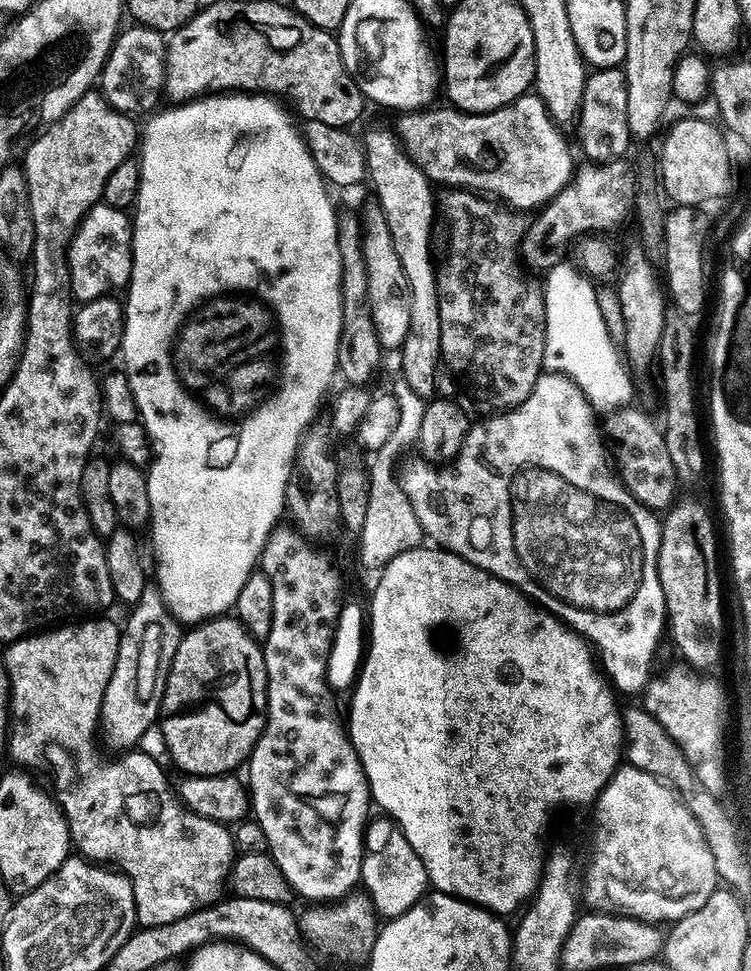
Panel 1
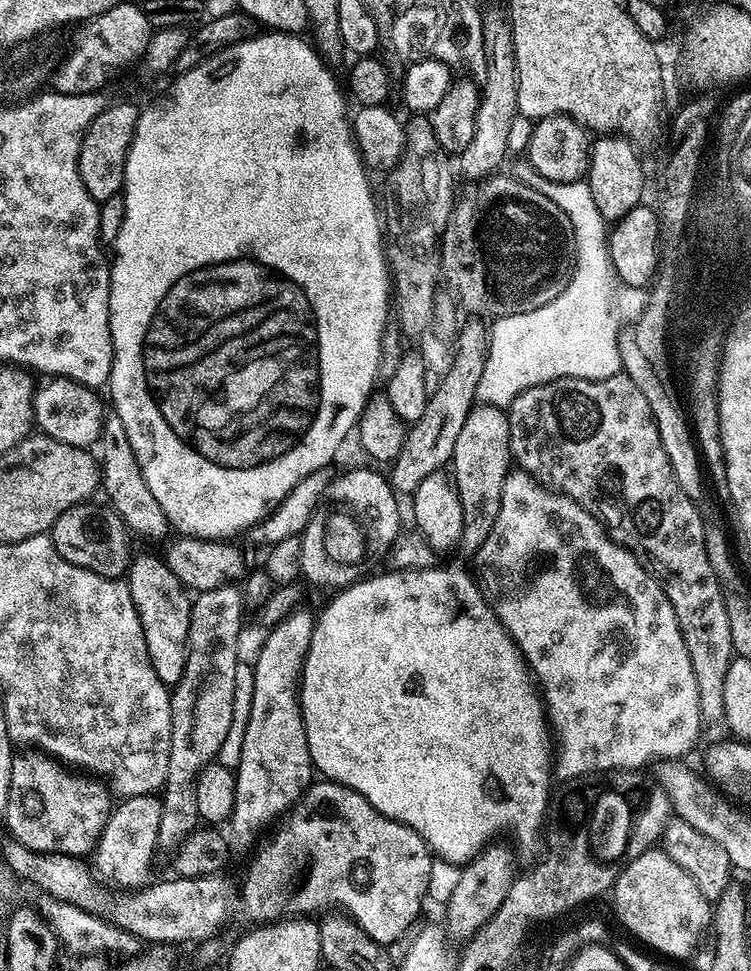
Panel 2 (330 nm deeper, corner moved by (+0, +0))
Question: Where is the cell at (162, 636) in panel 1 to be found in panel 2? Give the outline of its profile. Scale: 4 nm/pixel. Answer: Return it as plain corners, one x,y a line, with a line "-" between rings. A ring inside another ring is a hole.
114,410
103,413
100,434
91,444
90,451
100,466
102,492
112,501
110,507
124,521
129,533
138,532
142,536
164,536
170,532
170,525
158,498
150,494
150,486
146,486
146,478
142,478
142,470
138,466
138,458
134,458
134,446
130,446
130,438
126,438
126,426
122,426
122,418

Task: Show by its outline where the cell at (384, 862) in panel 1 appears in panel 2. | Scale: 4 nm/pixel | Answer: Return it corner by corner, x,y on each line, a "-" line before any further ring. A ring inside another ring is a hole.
320,778
308,785
303,796
304,808
300,808
300,812
316,816
316,820
328,820
328,836
316,840
316,876
332,876
332,900
340,900
340,910
355,920
367,936
379,944
392,946
415,922
420,907
426,904
427,883
434,859
428,843
413,828
383,816
365,796
345,784

